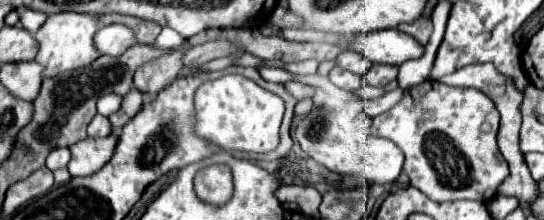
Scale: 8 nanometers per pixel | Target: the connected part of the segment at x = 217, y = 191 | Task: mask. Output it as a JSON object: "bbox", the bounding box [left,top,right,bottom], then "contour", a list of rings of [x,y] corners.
{"bbox":[195,164,233,204],"contour":[[[215,164],[201,168],[195,178],[195,190],[199,198],[211,204],[223,204],[231,198],[233,182],[231,182],[231,168],[225,164]]]}

